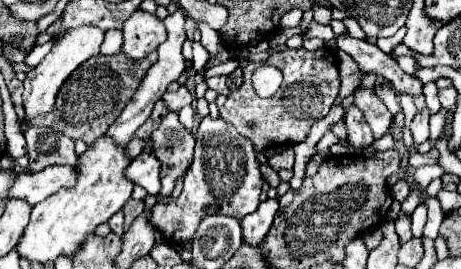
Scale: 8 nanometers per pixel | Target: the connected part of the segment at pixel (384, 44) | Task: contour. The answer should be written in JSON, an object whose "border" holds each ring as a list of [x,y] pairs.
{"border":[[[403,26],[398,32],[389,38],[379,38],[377,46],[386,54],[390,54],[392,48],[402,43],[403,37],[406,35],[407,27]]]}

